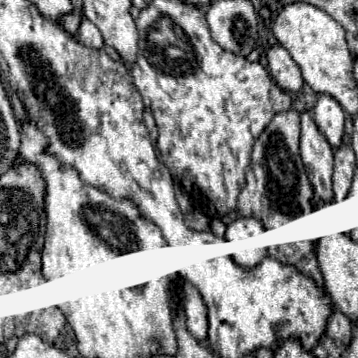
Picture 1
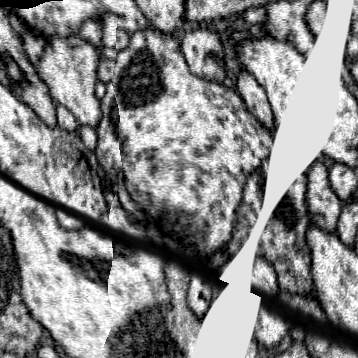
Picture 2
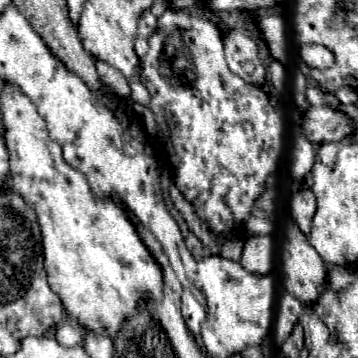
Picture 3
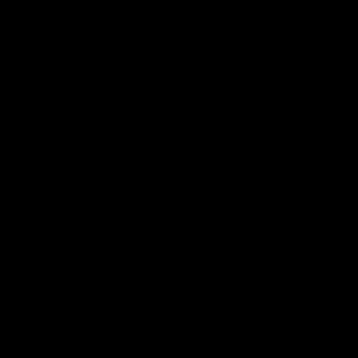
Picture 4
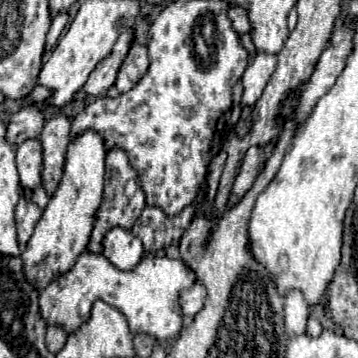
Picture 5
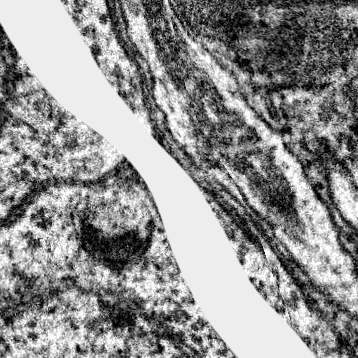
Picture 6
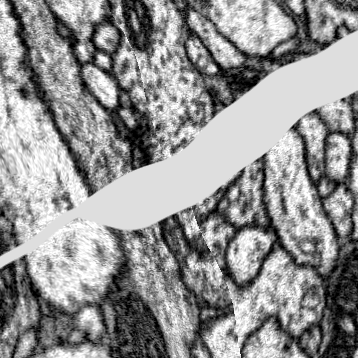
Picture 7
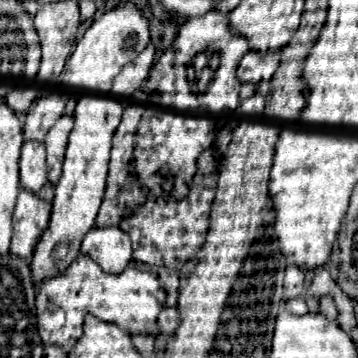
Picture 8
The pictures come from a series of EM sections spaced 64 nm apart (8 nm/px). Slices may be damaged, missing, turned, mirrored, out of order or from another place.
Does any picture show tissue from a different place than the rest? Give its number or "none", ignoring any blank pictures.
6

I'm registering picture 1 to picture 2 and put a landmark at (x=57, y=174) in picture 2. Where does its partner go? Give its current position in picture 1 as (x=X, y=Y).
(x=87, y=99)

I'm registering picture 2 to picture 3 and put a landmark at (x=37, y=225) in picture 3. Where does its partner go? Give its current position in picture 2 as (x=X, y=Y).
(x=7, y=250)

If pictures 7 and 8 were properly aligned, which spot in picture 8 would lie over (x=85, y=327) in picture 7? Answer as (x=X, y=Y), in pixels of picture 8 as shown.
(x=295, y=302)

